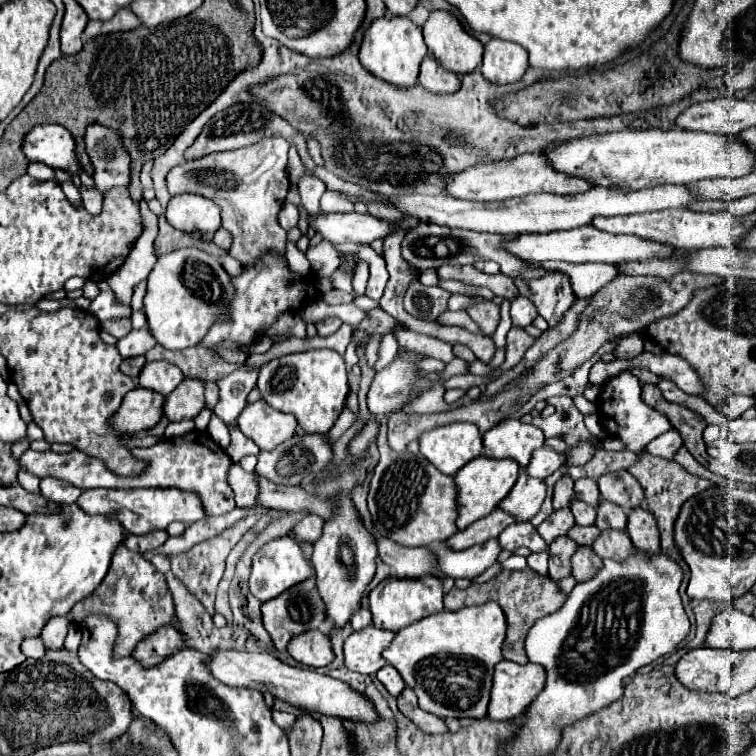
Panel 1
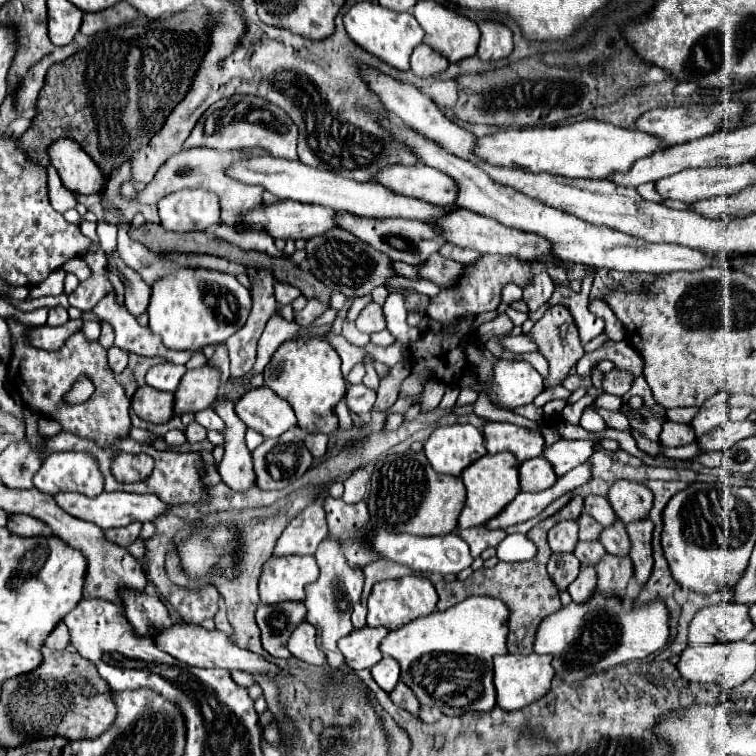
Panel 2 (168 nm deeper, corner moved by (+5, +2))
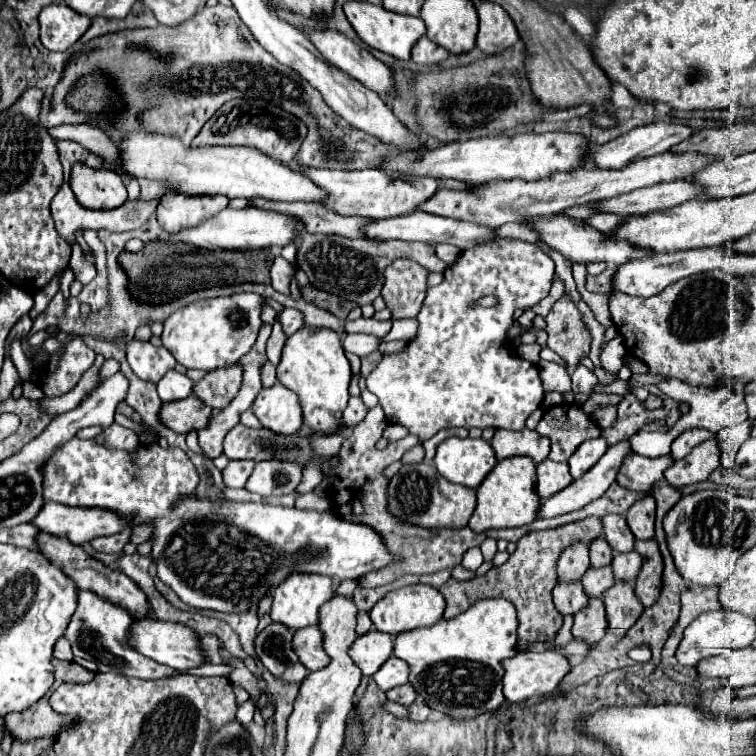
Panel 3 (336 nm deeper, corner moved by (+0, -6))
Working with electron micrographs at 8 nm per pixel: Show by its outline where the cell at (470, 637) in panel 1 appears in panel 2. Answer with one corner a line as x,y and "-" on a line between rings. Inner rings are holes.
469,597
447,611
433,611
427,617
419,617
389,635
381,643
381,651
391,655
401,667
401,681
415,693
421,705
439,709
449,717
491,711
495,707
495,687
493,687
493,657
507,653
507,607
493,597

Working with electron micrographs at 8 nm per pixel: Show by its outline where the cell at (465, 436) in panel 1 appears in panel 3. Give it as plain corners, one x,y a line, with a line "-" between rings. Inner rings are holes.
450,437
438,445
434,465
450,481
476,489
498,463
494,449
484,439

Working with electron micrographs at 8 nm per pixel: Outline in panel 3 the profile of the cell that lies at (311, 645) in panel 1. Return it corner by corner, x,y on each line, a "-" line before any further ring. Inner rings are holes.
306,627
304,631
296,631
292,639
292,649
308,671
324,669
330,663
330,657
322,647
322,631
318,627

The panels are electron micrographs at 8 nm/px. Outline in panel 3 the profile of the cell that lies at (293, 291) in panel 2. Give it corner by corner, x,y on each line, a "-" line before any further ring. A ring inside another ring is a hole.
280,255
274,259
274,265
270,269
270,277
272,277
272,287
278,291
278,293
284,293
288,295
290,293
290,281
294,277
296,269
284,261

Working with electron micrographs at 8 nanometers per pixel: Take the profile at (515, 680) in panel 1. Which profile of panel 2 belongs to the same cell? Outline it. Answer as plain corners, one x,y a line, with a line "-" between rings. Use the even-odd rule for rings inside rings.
501,655
493,659
493,685
497,691
497,707
503,711
519,711
523,707
527,707
529,703
541,699
549,687
551,687
551,679
553,679
553,667
551,667
551,657
547,655

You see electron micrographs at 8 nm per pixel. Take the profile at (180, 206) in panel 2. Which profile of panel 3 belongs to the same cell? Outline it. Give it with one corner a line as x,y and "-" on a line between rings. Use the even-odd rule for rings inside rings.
166,193
156,209
160,227
168,231
180,231
180,227
194,227
204,219
216,215
228,205
226,195
184,195

